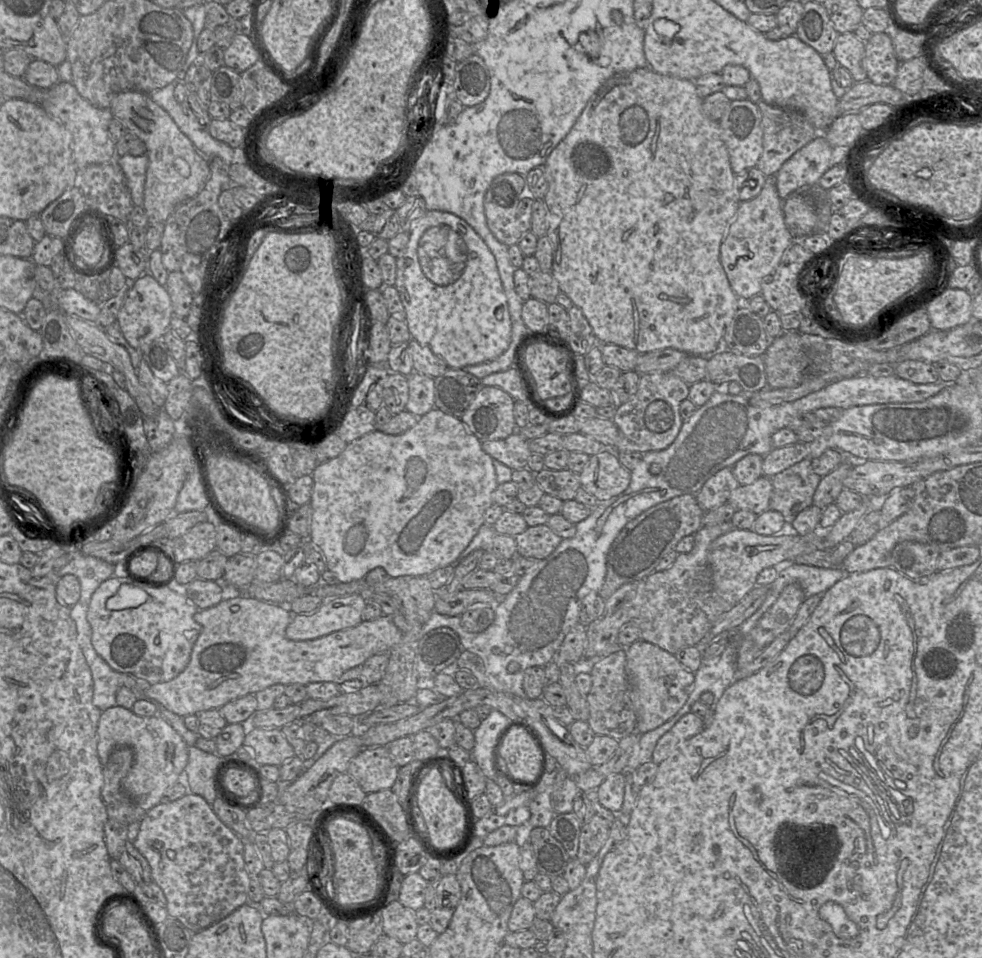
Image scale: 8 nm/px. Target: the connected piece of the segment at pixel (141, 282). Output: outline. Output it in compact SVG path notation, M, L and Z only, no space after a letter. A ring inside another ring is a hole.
M145 272L130 283L126 299L118 313L116 322L125 339L134 348L144 348L154 339L161 338L170 327L173 316L170 296L165 288L149 273Z

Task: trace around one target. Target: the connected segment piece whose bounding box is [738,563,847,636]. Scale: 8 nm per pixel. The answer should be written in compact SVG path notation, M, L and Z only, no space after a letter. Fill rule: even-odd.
M792 564L778 573L769 586L769 592L760 608L739 627L742 636L749 635L763 614L777 600L782 590L791 583L799 583L807 597L824 594L847 573L841 567L819 568L808 565Z

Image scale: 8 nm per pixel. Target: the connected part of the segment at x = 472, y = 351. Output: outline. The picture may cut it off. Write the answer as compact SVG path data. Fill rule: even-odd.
M427 211L412 226L404 253L397 258L395 287L406 310L412 338L440 356L450 368L494 360L505 352L512 339L507 297L496 260L476 231L460 217L444 211Z

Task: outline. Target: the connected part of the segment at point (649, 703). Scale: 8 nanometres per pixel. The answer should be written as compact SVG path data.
M644 640L632 643L625 652L631 701L637 716L636 733L644 734L659 727L680 710L692 690L695 675L675 655Z

